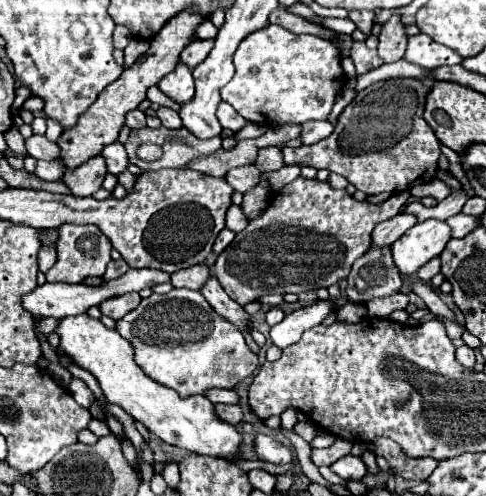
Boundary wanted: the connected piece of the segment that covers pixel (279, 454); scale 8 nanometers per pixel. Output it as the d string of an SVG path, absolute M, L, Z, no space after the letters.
M266 434L256 436L254 452L256 452L258 460L270 462L270 464L288 464L292 460L292 452L286 446L272 440L270 436L266 436Z

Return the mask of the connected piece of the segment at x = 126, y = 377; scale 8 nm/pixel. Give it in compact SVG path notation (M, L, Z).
M88 314L70 316L58 320L54 330L60 336L60 350L72 358L74 364L88 370L98 382L102 392L112 404L122 406L134 420L142 422L152 434L162 438L166 444L180 446L184 450L206 454L206 456L220 456L226 460L234 460L240 446L240 432L234 426L222 422L214 414L214 404L206 396L190 396L180 398L176 390L170 390L152 378L148 378L142 368L134 362L134 348L132 344L122 338L116 330L106 328L98 318Z

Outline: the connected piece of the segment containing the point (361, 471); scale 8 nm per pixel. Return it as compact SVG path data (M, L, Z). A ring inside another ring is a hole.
M344 456L340 460L336 460L330 470L334 474L338 474L342 480L362 480L362 476L366 474L366 464L358 458L358 456Z

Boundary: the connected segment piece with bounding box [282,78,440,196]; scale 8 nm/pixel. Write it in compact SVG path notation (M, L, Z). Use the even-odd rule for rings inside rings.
M392 78L376 82L344 108L334 132L322 142L290 148L282 146L286 164L326 168L344 176L360 192L398 194L416 184L430 182L438 174L440 142L418 110L424 108L424 98L430 86L416 78Z

